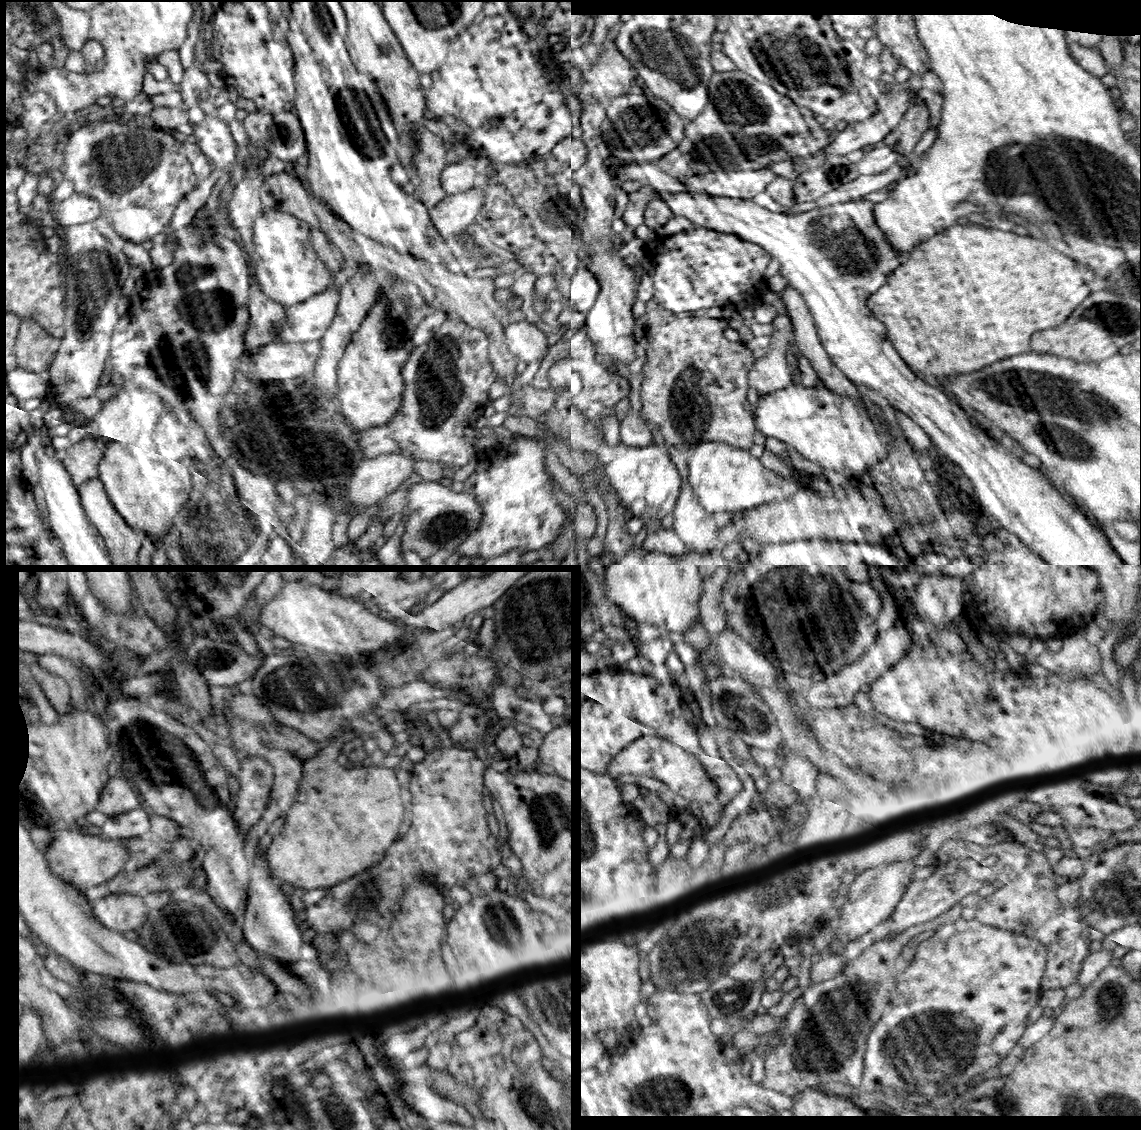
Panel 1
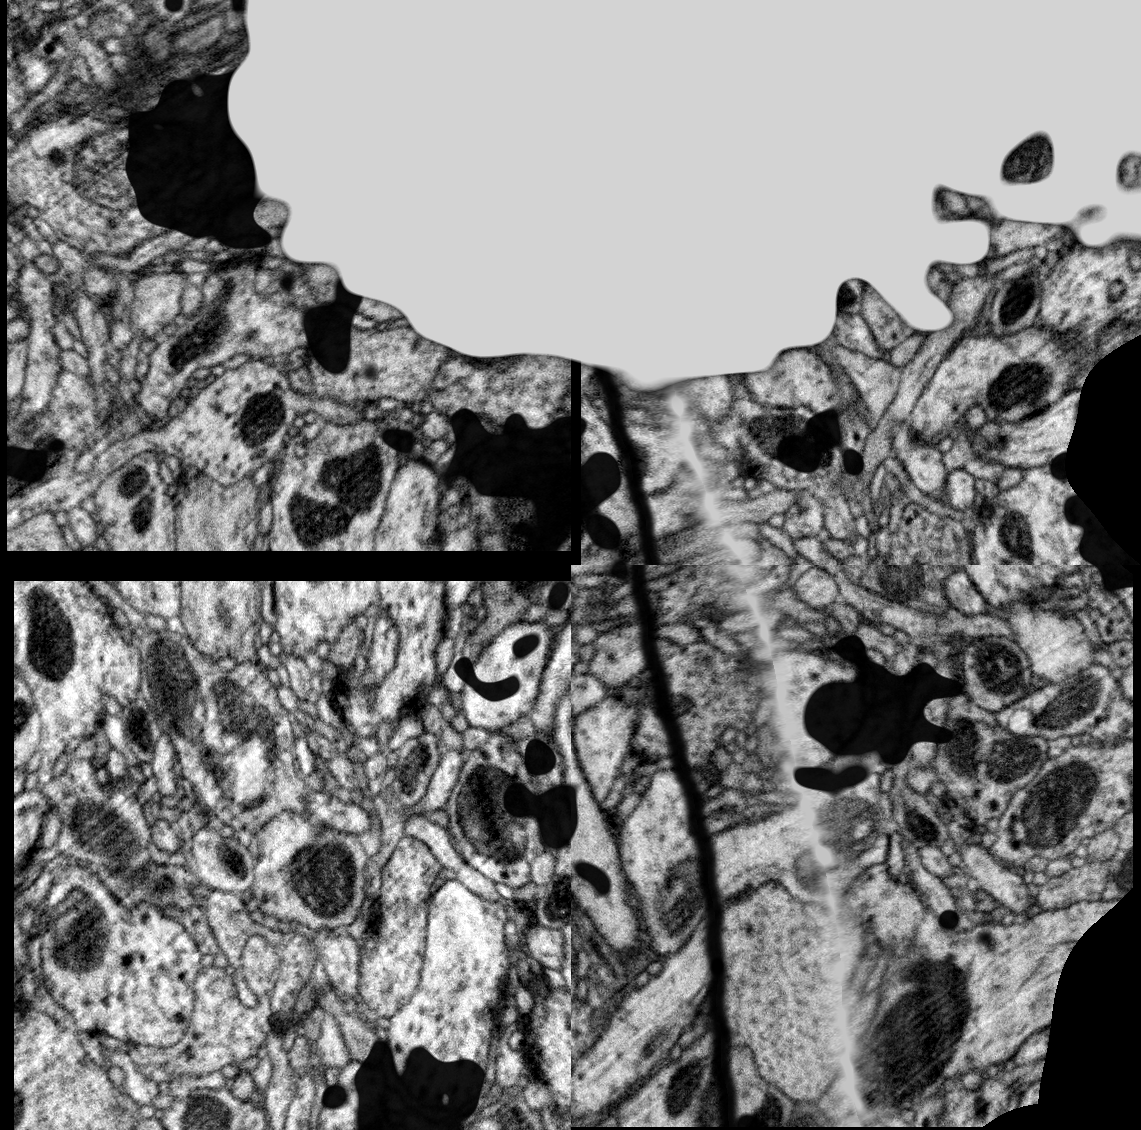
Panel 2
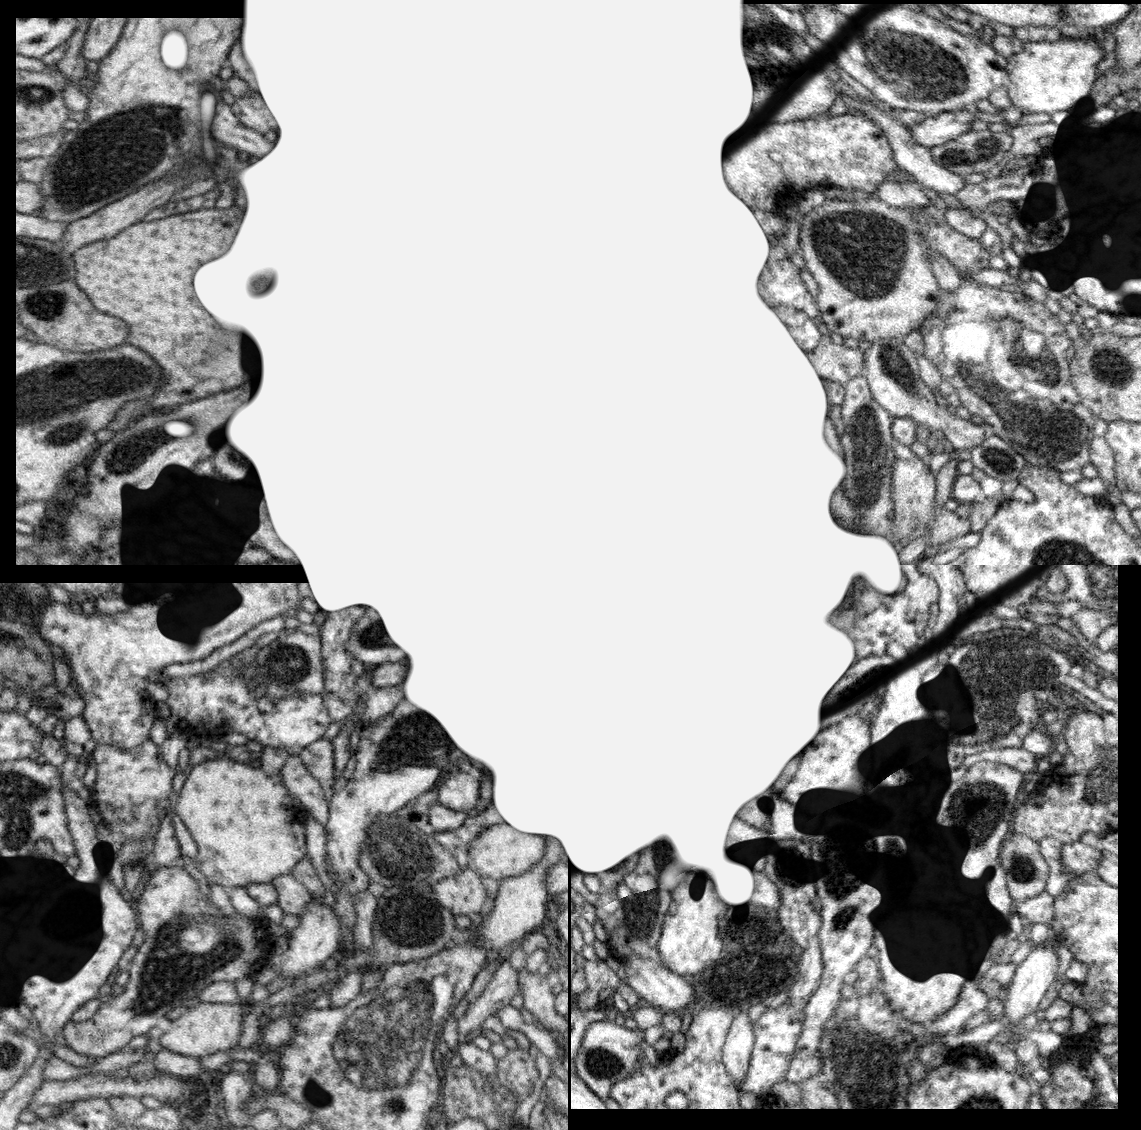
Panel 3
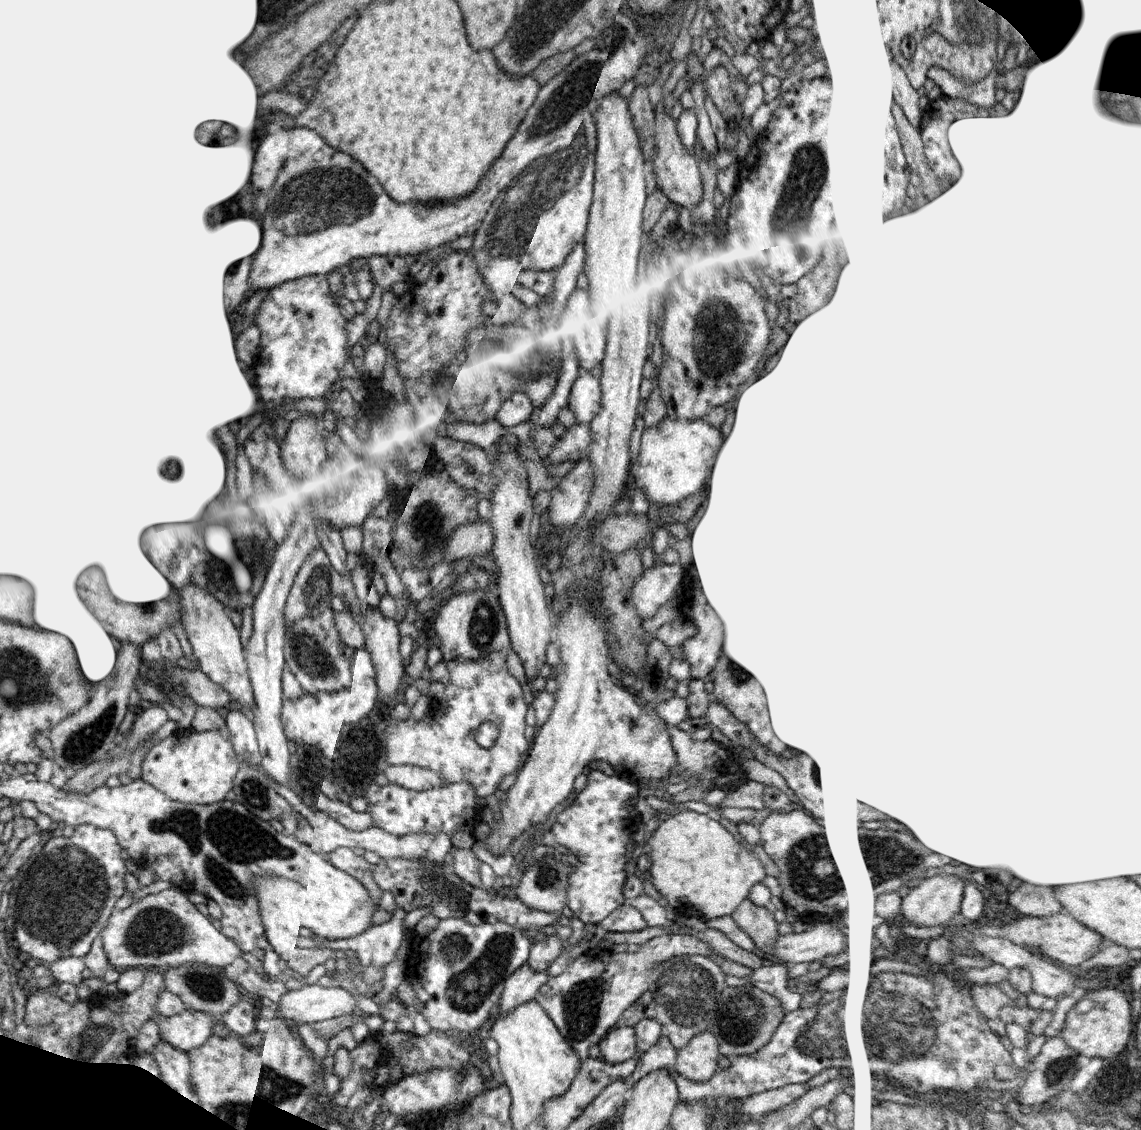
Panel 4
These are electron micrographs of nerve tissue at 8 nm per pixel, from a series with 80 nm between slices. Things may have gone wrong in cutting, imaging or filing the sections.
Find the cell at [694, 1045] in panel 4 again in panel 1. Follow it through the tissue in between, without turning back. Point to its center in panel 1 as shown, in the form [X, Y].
[123, 912]

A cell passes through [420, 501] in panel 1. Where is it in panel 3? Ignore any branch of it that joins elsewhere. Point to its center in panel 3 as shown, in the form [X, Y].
[607, 1052]

